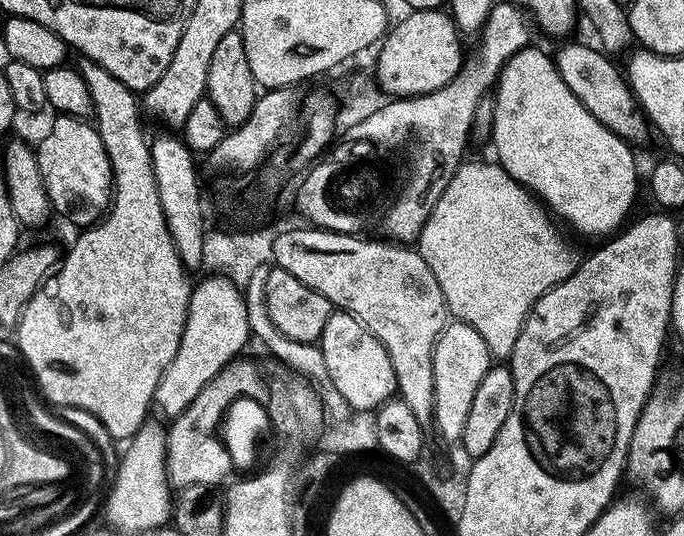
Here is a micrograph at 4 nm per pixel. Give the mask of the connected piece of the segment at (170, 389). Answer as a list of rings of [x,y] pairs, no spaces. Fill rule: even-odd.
[[[226,276],[207,277],[192,293],[186,330],[174,362],[167,367],[166,374],[156,391],[155,409],[173,420],[181,416],[198,398],[209,382],[228,368],[252,340],[246,299],[239,285]]]

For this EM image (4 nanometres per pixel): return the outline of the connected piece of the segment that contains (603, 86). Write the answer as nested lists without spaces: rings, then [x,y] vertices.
[[[568,44],[554,56],[556,68],[579,101],[612,133],[633,146],[644,143],[652,130],[637,98],[631,90],[623,71],[616,68],[616,62],[599,49],[584,44]]]

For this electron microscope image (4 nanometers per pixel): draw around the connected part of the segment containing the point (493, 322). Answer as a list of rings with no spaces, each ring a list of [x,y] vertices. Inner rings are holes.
[[[465,162],[455,169],[453,176],[456,177],[449,182],[448,189],[441,196],[439,193],[438,199],[433,203],[432,213],[428,216],[424,232],[420,235],[418,241],[418,251],[430,266],[430,270],[434,270],[434,278],[438,278],[438,286],[442,286],[442,294],[448,303],[449,313],[459,323],[474,326],[474,330],[478,330],[478,334],[482,334],[482,338],[486,338],[486,346],[490,346],[490,354],[497,361],[508,362],[511,361],[514,354],[514,346],[518,346],[518,338],[522,334],[524,323],[527,322],[529,314],[534,310],[534,306],[550,290],[554,290],[554,286],[566,282],[576,273],[578,259],[576,260],[575,250],[568,245],[567,238],[556,229],[558,224],[551,211],[537,197],[533,196],[527,188],[520,185],[514,178],[510,178],[510,174],[505,168],[501,168],[499,163],[491,163],[471,164],[471,162]]]

